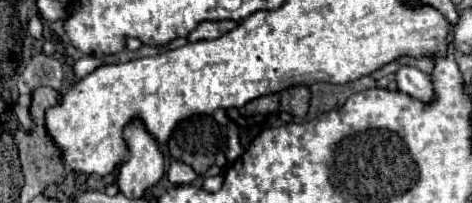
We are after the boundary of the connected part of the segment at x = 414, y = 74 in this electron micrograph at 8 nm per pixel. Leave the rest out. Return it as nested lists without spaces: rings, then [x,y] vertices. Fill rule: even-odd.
[[[402,65],[398,71],[396,71],[396,83],[398,83],[398,89],[420,99],[420,101],[432,101],[434,99],[434,91],[432,91],[432,85],[430,85],[430,77],[422,71],[418,71],[416,67],[410,67],[410,65]]]

